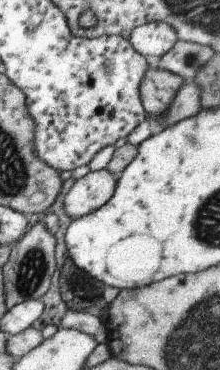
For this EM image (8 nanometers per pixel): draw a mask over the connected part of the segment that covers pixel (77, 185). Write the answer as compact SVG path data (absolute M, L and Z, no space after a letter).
M100 170L88 172L73 182L63 197L62 208L70 219L89 215L109 201L115 189L116 177L111 177L109 171Z

